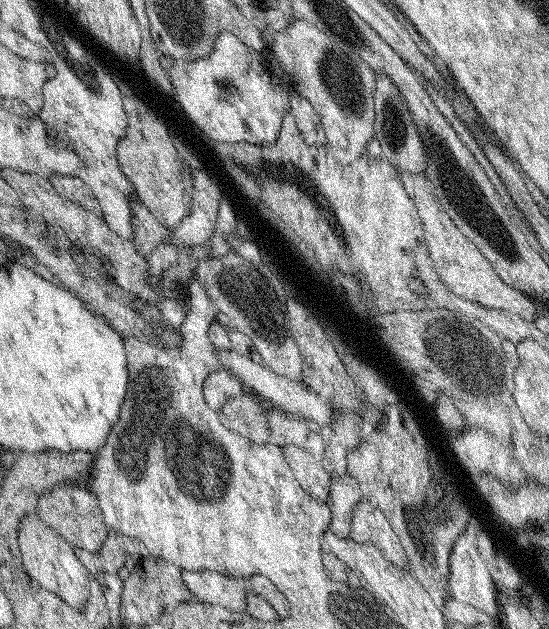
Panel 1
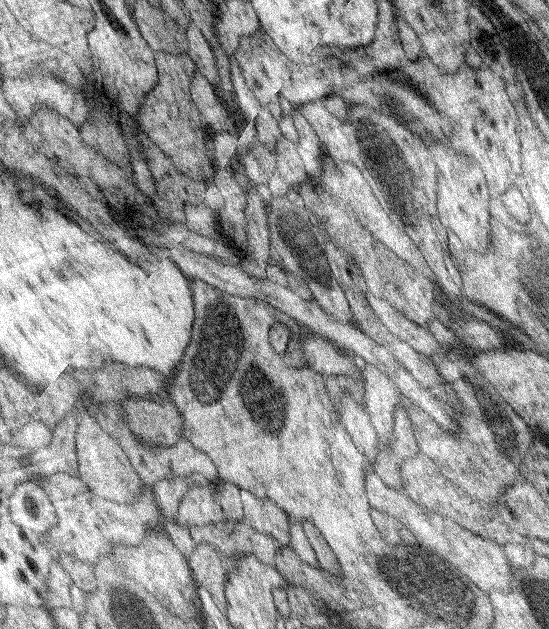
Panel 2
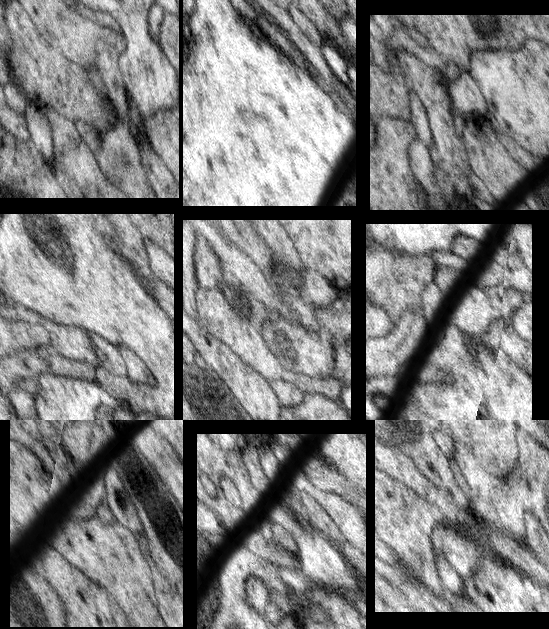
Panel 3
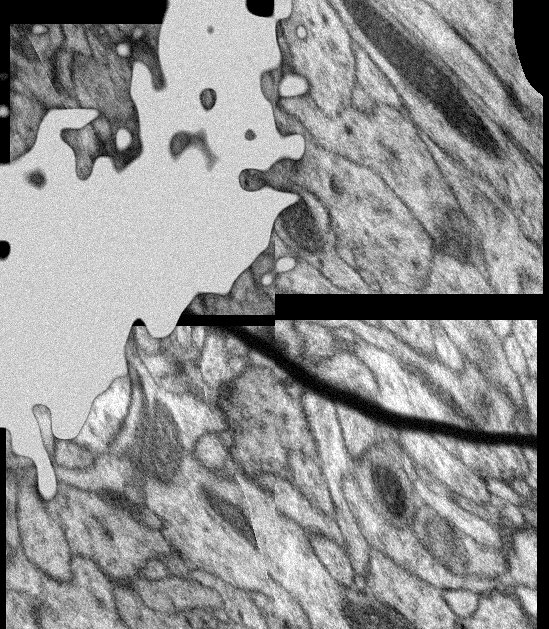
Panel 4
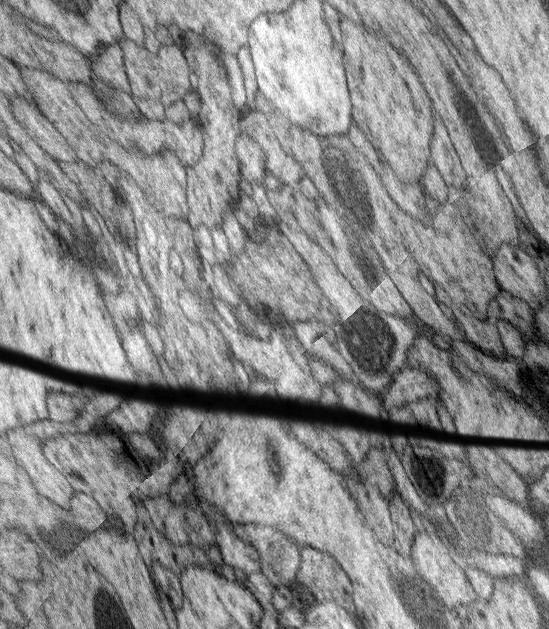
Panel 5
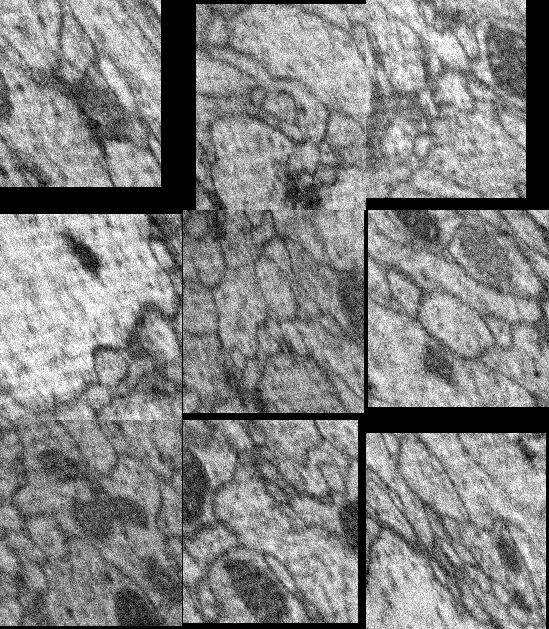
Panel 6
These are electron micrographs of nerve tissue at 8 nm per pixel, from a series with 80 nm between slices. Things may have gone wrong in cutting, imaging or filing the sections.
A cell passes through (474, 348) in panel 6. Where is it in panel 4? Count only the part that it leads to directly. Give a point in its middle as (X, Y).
(390, 582)

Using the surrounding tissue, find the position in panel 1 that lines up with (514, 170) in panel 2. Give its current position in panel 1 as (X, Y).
(422, 268)

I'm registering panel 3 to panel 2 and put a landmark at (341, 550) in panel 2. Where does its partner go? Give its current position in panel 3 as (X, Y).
(147, 356)

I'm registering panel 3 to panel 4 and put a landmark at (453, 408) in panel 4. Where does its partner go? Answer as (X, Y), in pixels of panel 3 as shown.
(542, 585)

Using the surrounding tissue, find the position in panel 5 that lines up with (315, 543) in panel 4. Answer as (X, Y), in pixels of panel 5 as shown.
(362, 500)

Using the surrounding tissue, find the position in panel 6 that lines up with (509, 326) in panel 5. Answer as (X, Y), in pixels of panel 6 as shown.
(328, 466)

